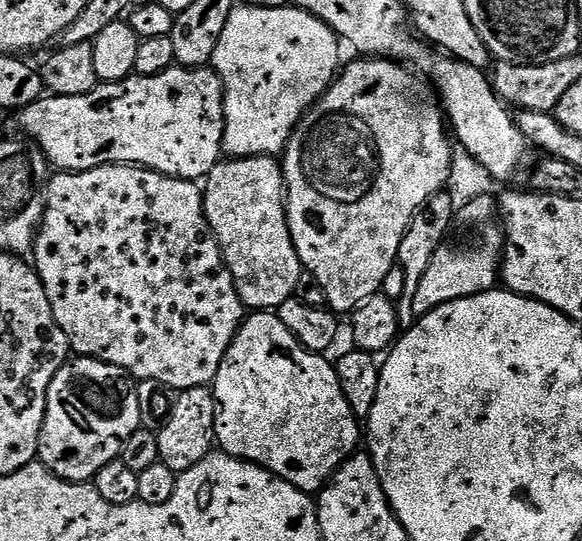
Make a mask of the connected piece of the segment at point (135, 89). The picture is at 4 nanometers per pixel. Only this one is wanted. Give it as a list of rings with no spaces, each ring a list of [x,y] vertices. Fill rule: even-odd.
[[[174,67],[164,69],[162,73],[156,73],[150,77],[130,75],[123,81],[110,81],[98,84],[96,89],[87,95],[71,95],[70,97],[58,97],[56,95],[42,96],[40,101],[31,103],[27,108],[16,114],[17,125],[22,129],[26,138],[32,139],[38,147],[45,152],[49,158],[49,164],[54,170],[67,173],[82,173],[95,167],[104,165],[139,165],[142,169],[153,169],[156,173],[162,173],[168,177],[178,177],[184,181],[200,182],[208,178],[209,172],[213,170],[223,159],[223,137],[225,135],[225,88],[221,82],[221,76],[212,67],[198,67],[187,69]]]

